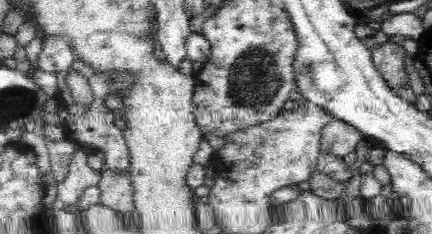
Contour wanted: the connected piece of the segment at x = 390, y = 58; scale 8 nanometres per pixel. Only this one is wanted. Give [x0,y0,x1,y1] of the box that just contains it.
[371,43,406,93]

